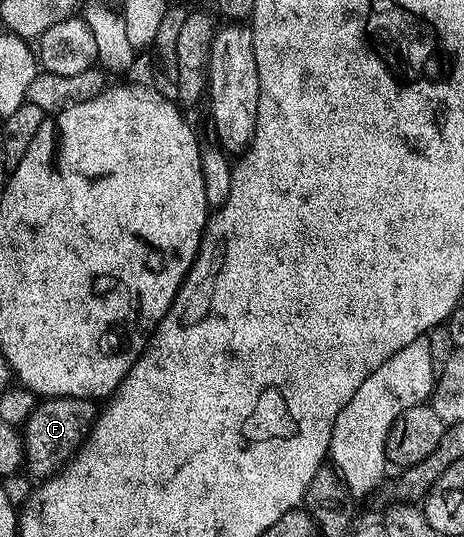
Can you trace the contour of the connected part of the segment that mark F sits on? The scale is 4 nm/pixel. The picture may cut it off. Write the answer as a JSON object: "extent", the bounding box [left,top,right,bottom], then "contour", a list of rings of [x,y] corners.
{"extent":[22,396,98,477],"contour":[[[58,396],[37,403],[35,411],[32,412],[27,423],[22,426],[27,471],[33,477],[55,476],[80,451],[81,445],[92,433],[97,417],[98,404],[94,400]]]}

